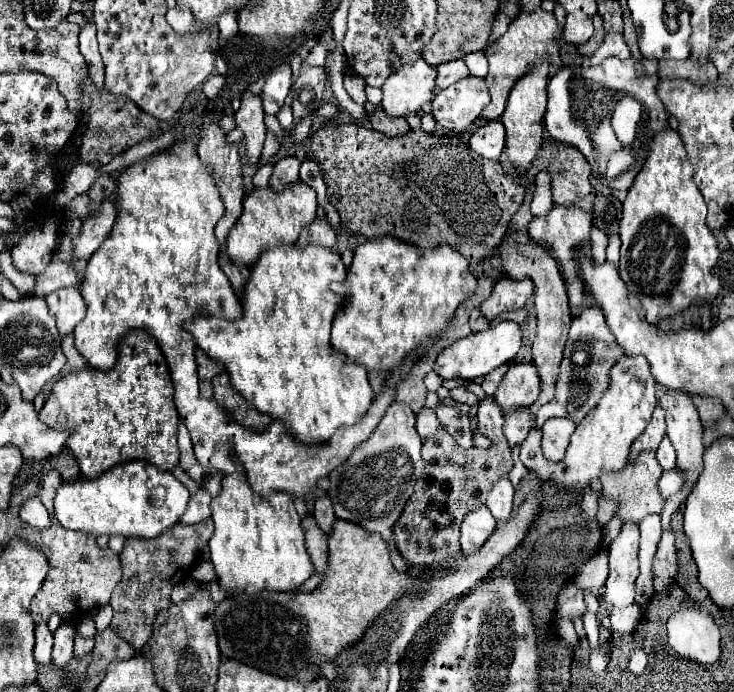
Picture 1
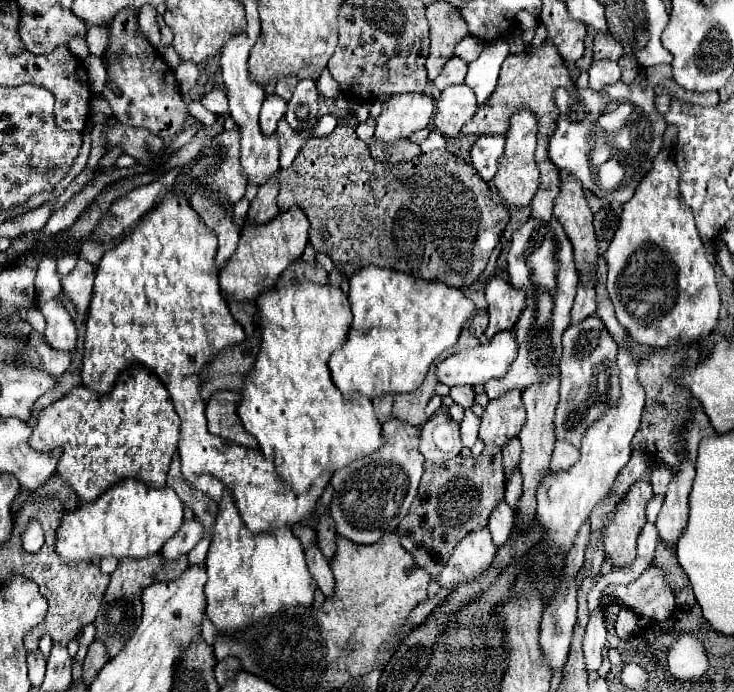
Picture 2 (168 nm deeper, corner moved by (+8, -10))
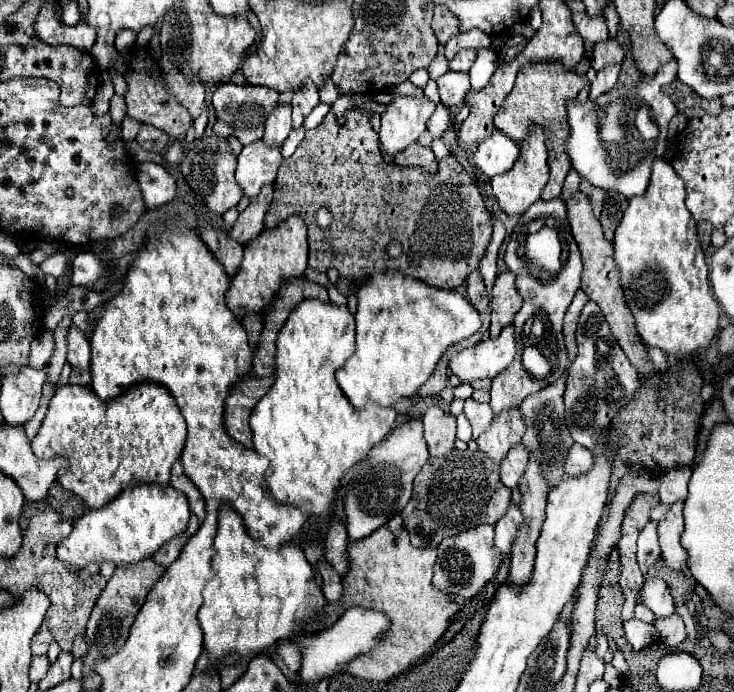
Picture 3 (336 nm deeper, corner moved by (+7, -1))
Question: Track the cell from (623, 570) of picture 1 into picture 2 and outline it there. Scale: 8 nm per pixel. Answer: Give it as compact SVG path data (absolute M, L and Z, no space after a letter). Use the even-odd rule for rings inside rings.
M595 610L589 618L587 624L587 632L583 638L583 656L585 656L585 668L587 672L597 672L601 666L601 652L603 646L607 642L607 630L605 630L605 618L603 618L603 610Z

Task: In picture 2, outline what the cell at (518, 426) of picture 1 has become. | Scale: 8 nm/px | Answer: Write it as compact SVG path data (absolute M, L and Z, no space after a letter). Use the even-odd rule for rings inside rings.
M517 438L509 440L503 448L503 468L505 468L505 476L509 478L511 472L517 468L519 464L519 454L521 454L521 444Z

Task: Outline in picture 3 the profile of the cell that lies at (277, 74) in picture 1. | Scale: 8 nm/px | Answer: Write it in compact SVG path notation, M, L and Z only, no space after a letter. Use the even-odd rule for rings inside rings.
M278 103L274 107L274 111L266 117L262 139L264 139L264 143L270 143L270 145L282 145L282 141L288 137L290 129L292 129L290 105Z

